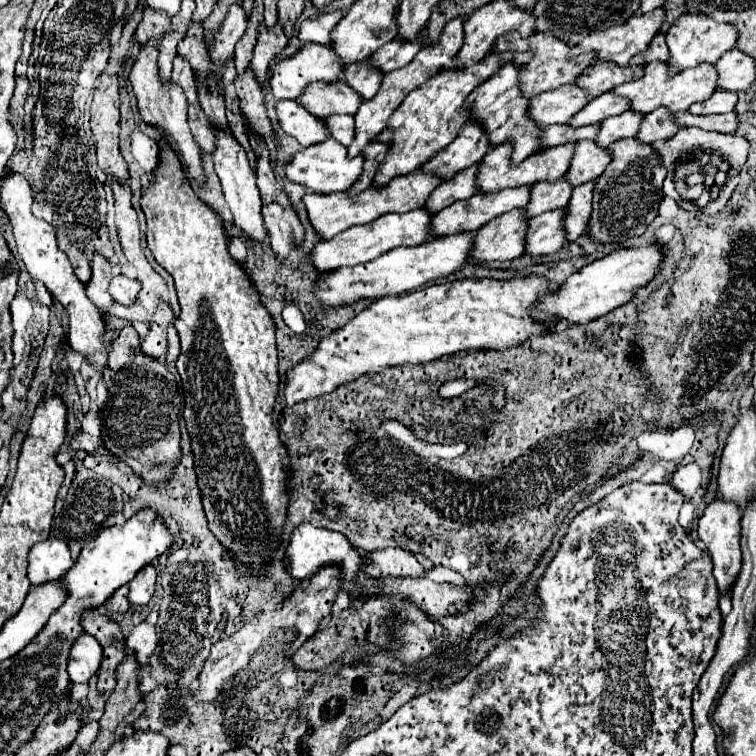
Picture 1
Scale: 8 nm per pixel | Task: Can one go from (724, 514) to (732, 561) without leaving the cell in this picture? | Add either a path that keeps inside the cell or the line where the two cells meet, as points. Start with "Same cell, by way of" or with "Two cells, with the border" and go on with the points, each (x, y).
Same cell, by way of (717, 523), (734, 558)

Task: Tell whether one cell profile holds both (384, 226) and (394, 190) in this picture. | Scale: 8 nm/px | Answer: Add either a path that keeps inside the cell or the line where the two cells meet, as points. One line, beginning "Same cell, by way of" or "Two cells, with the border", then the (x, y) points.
Two cells, with the border (324, 240), (332, 239), (335, 235), (351, 227), (371, 223), (371, 221), (375, 221), (375, 219), (387, 213), (408, 213), (409, 211), (426, 206)

